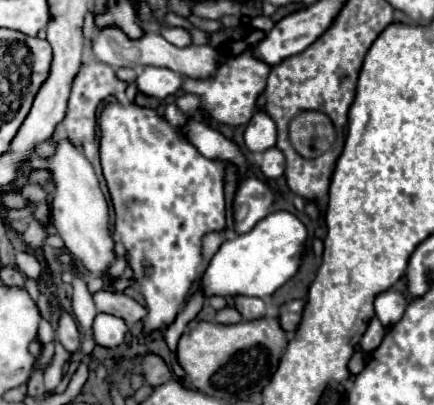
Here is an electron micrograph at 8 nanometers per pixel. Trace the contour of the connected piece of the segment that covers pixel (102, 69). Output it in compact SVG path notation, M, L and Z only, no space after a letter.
M90 61L90 63L82 65L76 79L72 81L72 93L68 99L68 115L64 117L66 125L58 127L56 133L52 135L52 139L46 139L44 143L37 144L35 147L36 155L42 158L51 157L56 151L56 139L72 139L72 143L76 143L76 147L82 147L84 141L94 141L96 139L96 109L100 107L100 103L106 97L124 91L126 85L128 83L120 81L116 77L116 71L110 65L104 65L100 61Z

